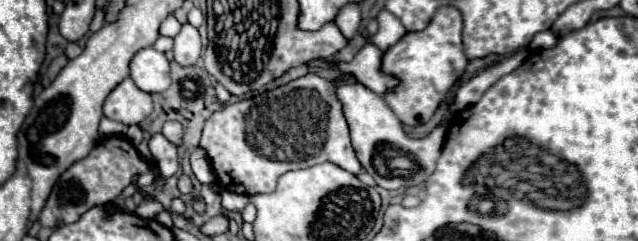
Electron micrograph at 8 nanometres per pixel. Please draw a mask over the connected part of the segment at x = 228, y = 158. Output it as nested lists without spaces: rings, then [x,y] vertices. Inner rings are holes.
[[[306,74],[262,96],[226,104],[206,120],[200,146],[206,148],[222,186],[246,196],[272,192],[284,172],[322,162],[334,162],[352,174],[362,170],[350,144],[336,84],[318,74]]]

